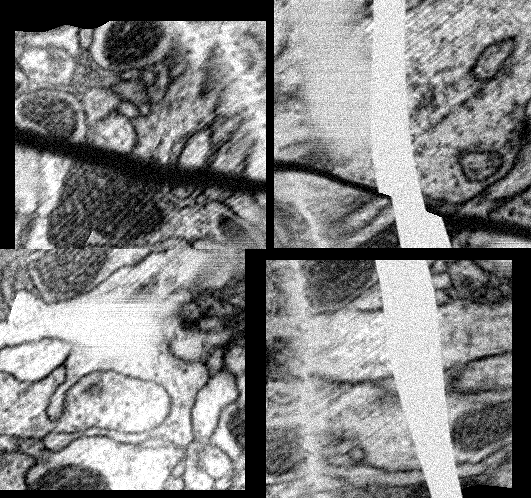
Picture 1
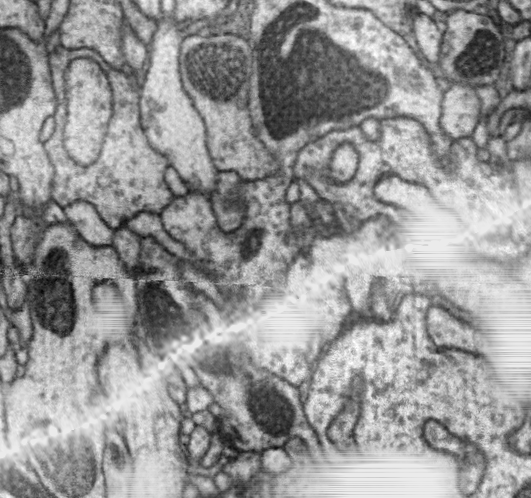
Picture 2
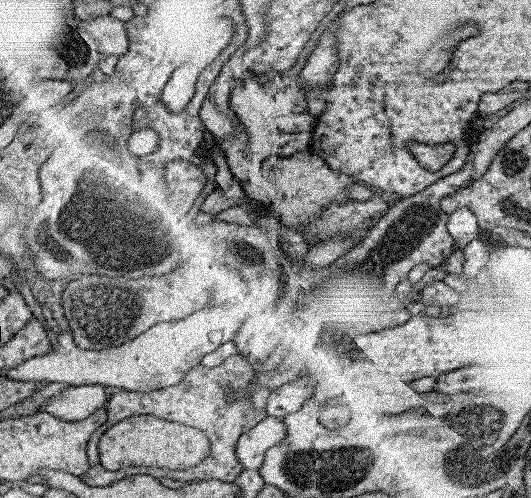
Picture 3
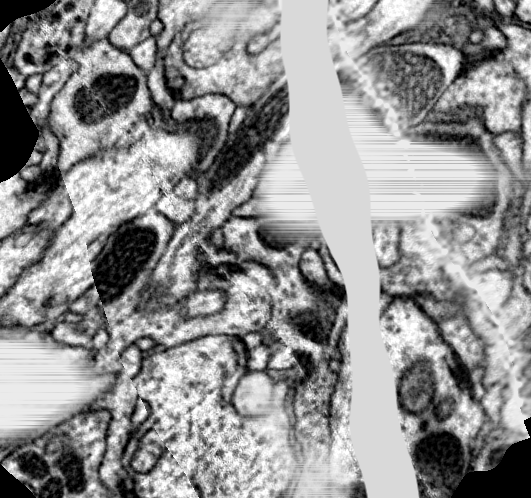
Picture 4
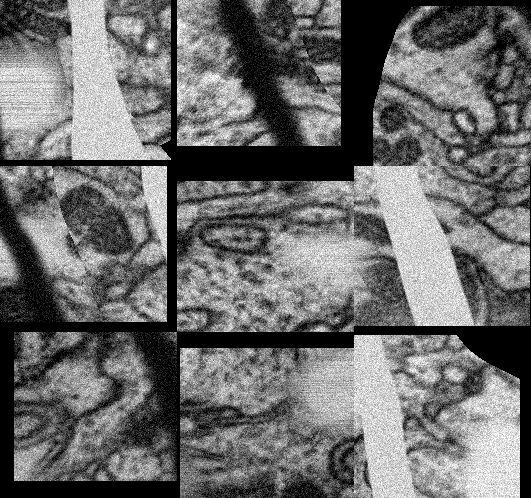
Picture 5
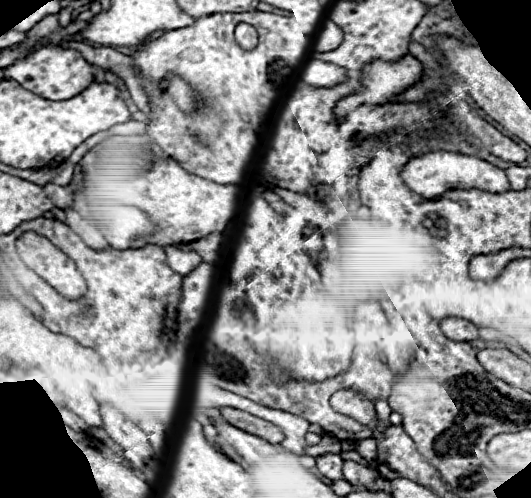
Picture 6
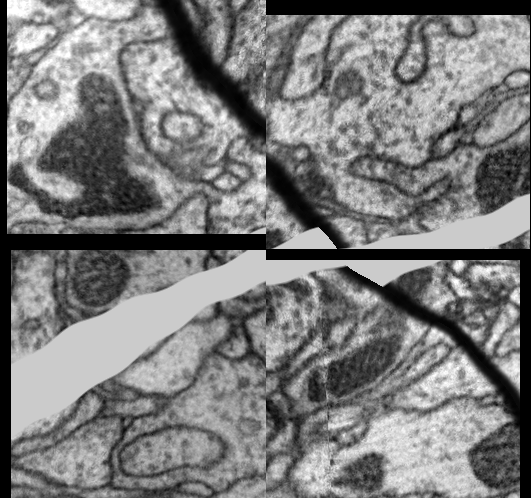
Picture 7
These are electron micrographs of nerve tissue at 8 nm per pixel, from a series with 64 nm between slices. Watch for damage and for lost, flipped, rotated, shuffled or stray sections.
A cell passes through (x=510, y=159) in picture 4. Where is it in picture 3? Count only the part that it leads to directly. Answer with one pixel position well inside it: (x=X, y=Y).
(x=17, y=169)

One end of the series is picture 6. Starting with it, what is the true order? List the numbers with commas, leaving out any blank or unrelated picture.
6, 7, 2, 3, 1, 5, 4

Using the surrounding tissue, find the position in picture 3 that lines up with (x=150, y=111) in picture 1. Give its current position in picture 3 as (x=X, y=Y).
(x=150, y=17)

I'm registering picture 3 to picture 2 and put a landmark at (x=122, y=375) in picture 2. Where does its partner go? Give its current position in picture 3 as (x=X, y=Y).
(x=393, y=385)

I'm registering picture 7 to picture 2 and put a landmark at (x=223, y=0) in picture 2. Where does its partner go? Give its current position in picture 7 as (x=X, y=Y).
(x=24, y=267)

